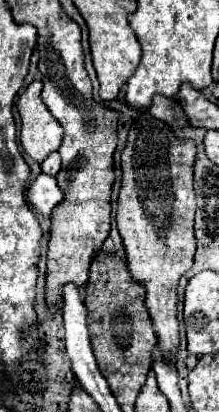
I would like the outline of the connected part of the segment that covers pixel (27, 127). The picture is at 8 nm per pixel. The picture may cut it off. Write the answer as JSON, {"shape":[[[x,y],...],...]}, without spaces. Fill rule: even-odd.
{"shape":[[[33,81],[17,99],[17,111],[21,117],[21,145],[25,153],[37,163],[45,161],[47,155],[59,149],[63,139],[63,127],[49,113],[41,101],[41,81]]]}

